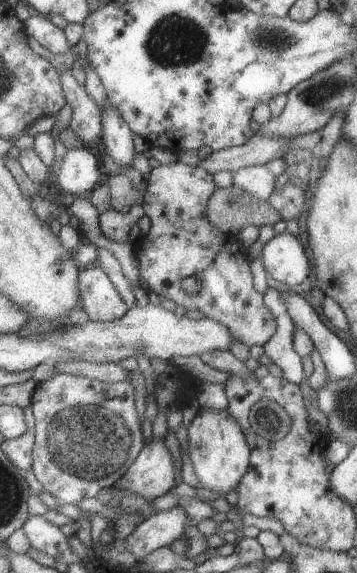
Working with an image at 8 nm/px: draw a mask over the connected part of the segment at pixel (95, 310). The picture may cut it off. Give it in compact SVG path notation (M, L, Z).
M100 266L81 267L79 283L82 307L89 319L115 321L128 312L119 289Z

